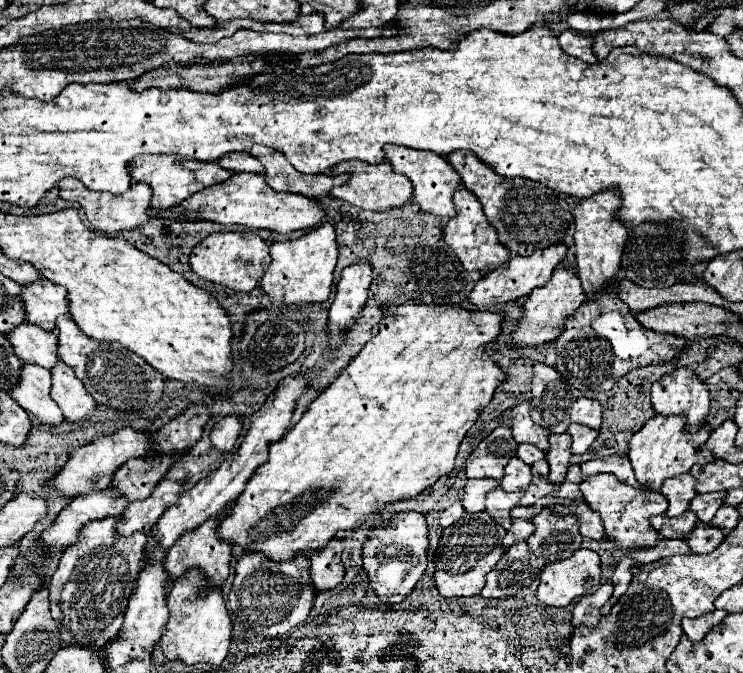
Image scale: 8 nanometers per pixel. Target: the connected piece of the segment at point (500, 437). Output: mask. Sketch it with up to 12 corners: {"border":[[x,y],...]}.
{"border":[[507,424],[479,442],[467,462],[467,478],[503,478],[515,456]]}

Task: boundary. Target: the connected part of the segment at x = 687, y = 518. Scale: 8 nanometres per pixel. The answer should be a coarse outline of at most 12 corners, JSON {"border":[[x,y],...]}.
{"border":[[695,512],[679,518],[653,516],[663,538],[685,538],[697,524]]}

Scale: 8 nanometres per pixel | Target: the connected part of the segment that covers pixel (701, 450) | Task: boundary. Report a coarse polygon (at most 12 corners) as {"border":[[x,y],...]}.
{"border":[[653,416],[631,436],[639,484],[713,462],[709,426],[687,434],[683,416]]}

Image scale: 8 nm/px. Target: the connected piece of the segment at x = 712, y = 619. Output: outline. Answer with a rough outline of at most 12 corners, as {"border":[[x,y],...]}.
{"border":[[727,612],[703,618],[683,618],[685,636],[691,642],[703,640],[711,628],[721,624]]}

